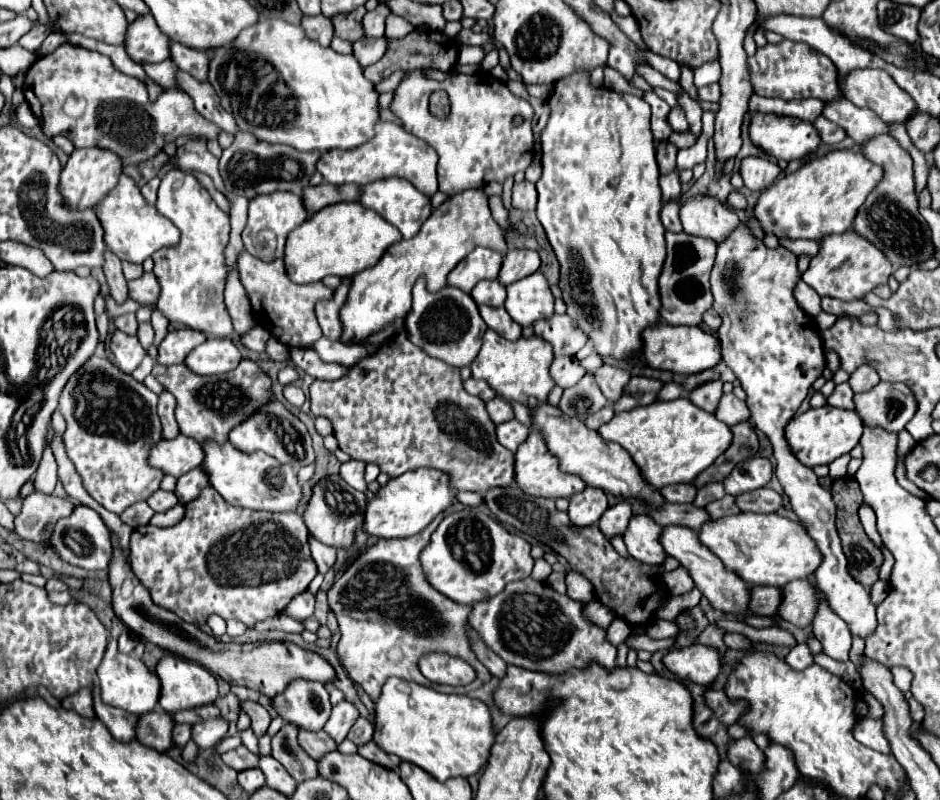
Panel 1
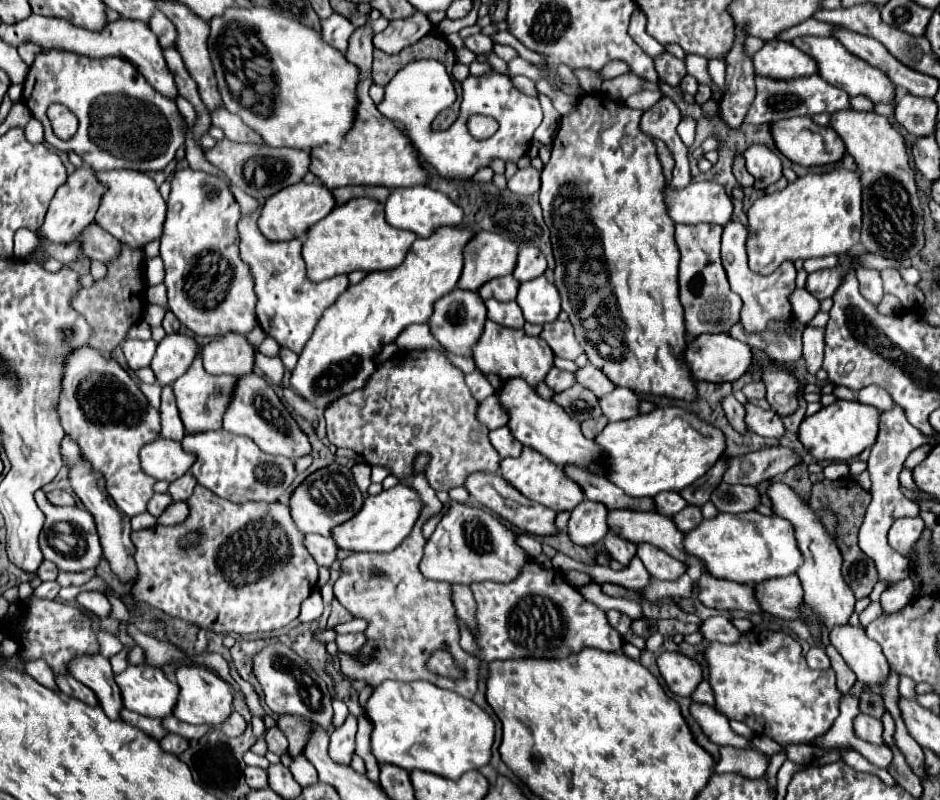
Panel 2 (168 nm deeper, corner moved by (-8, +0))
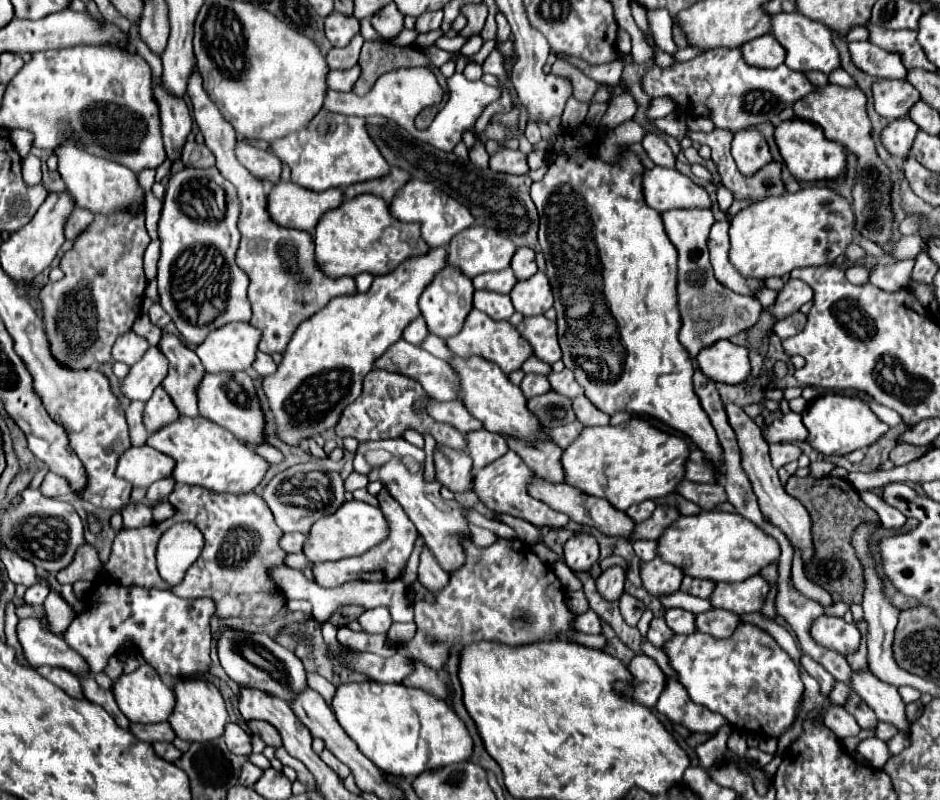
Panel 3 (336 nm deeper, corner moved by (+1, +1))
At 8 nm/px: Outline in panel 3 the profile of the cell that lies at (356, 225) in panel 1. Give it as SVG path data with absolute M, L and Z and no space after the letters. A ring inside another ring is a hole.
M361 194L345 200L341 206L325 212L313 234L315 262L325 276L341 278L369 272L373 276L387 274L405 258L425 254L429 246L419 236L419 224L403 224L389 216L387 202L379 196Z

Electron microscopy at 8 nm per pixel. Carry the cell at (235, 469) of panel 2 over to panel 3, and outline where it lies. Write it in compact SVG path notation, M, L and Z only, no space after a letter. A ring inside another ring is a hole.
M179 416L179 420L175 420L167 428L161 428L159 432L149 434L147 444L175 458L177 466L173 470L173 476L177 484L201 486L215 494L221 494L221 492L249 494L265 480L265 474L269 470L269 462L261 458L253 448L239 442L231 432L227 432L225 428L219 428L217 424L211 424L203 416L197 416L197 418Z

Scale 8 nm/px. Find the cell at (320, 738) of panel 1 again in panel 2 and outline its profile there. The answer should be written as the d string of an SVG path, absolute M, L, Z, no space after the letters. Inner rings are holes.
M280 715L278 717L278 729L286 735L288 743L290 743L290 753L292 755L300 755L306 741L308 741L308 735L310 735L310 721L298 717L298 715Z

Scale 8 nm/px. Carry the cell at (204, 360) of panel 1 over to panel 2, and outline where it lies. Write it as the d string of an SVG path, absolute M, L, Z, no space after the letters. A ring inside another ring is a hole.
M224 333L224 337L214 337L202 349L204 369L212 375L246 375L254 369L256 349L248 343L244 333Z

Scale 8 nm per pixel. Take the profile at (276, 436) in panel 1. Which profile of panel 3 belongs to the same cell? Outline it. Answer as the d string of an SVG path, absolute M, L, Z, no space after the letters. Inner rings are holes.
M207 372L199 386L199 412L217 426L233 432L245 444L265 444L265 414L255 394L255 384L245 372Z

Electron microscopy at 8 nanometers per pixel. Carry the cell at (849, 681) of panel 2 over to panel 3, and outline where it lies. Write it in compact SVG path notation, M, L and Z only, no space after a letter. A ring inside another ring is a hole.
M835 682L833 690L829 692L829 700L833 704L845 704L845 700L847 700L847 686L843 682Z

